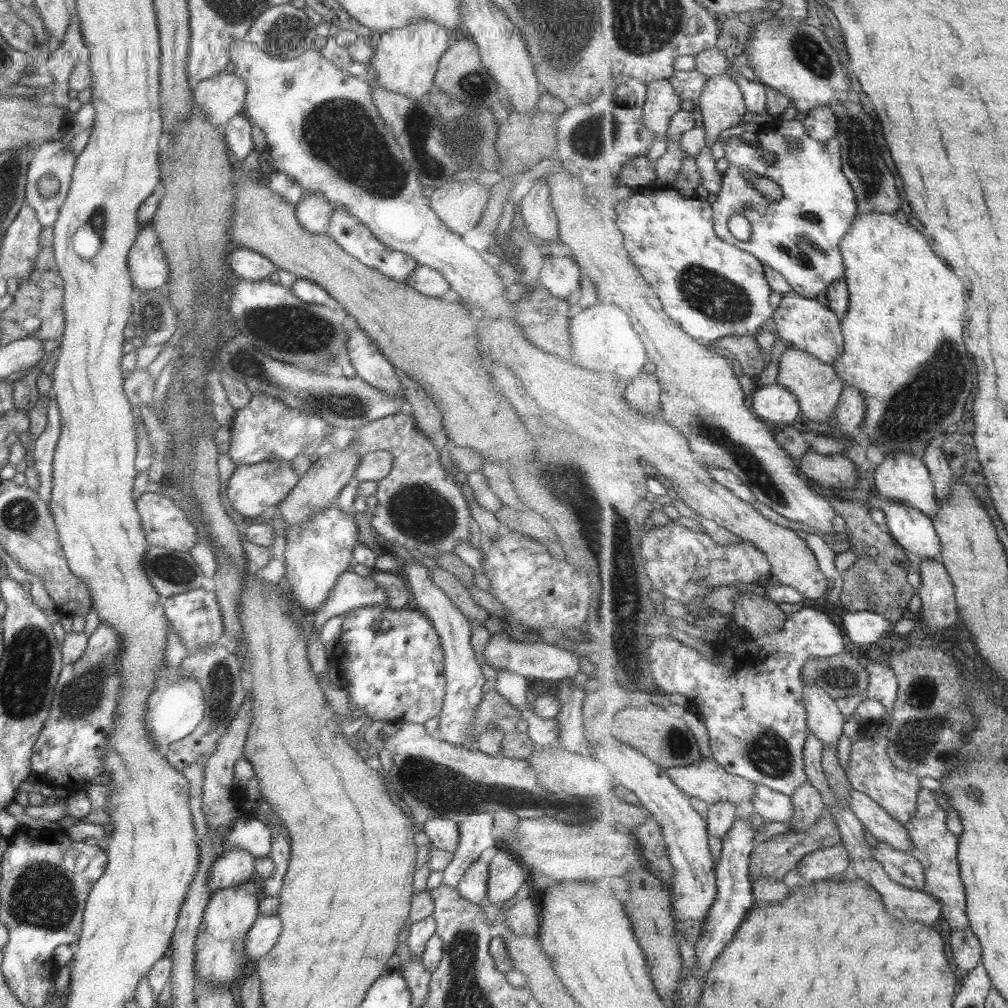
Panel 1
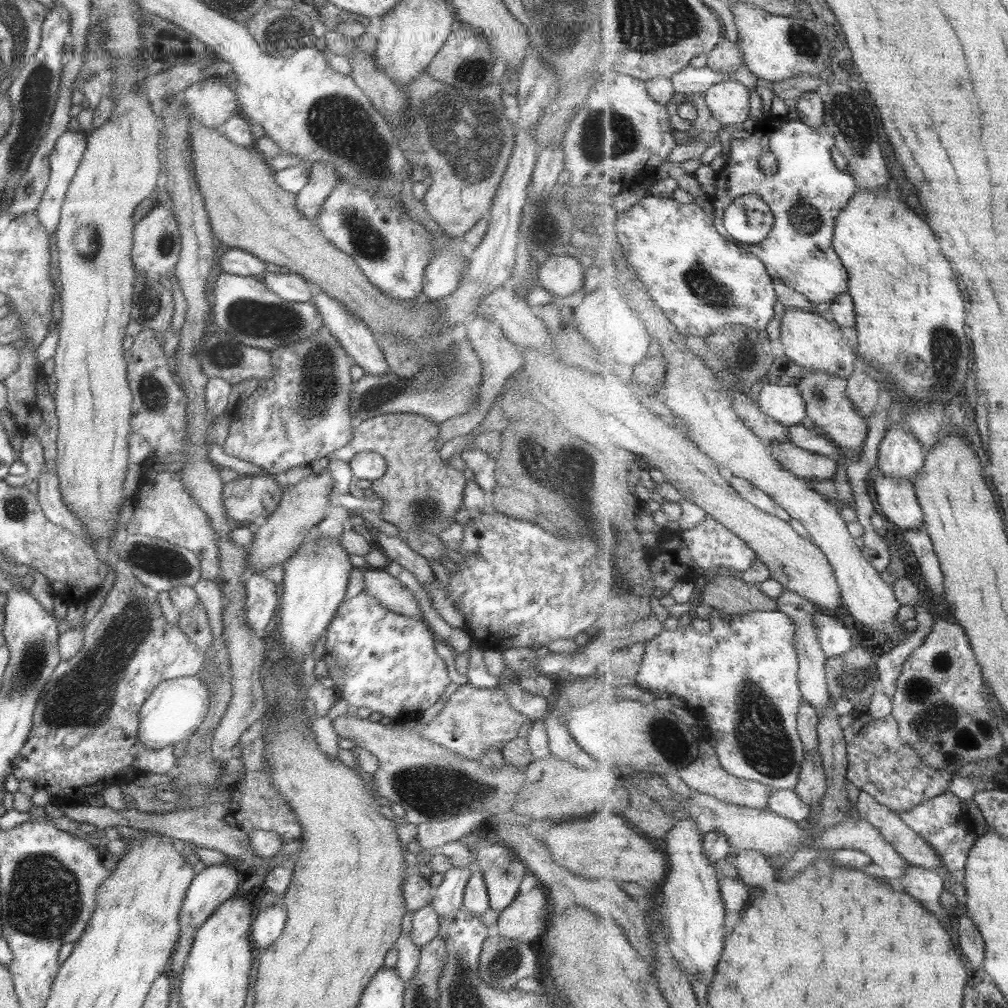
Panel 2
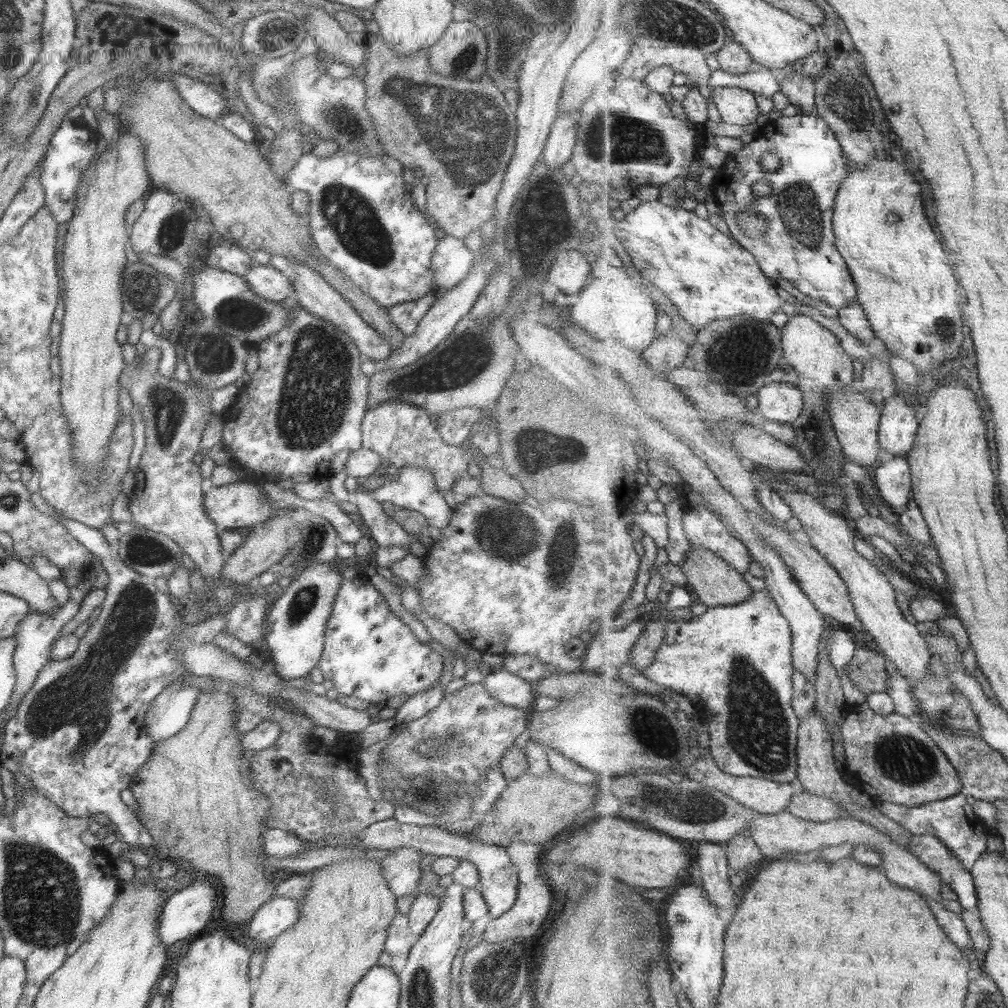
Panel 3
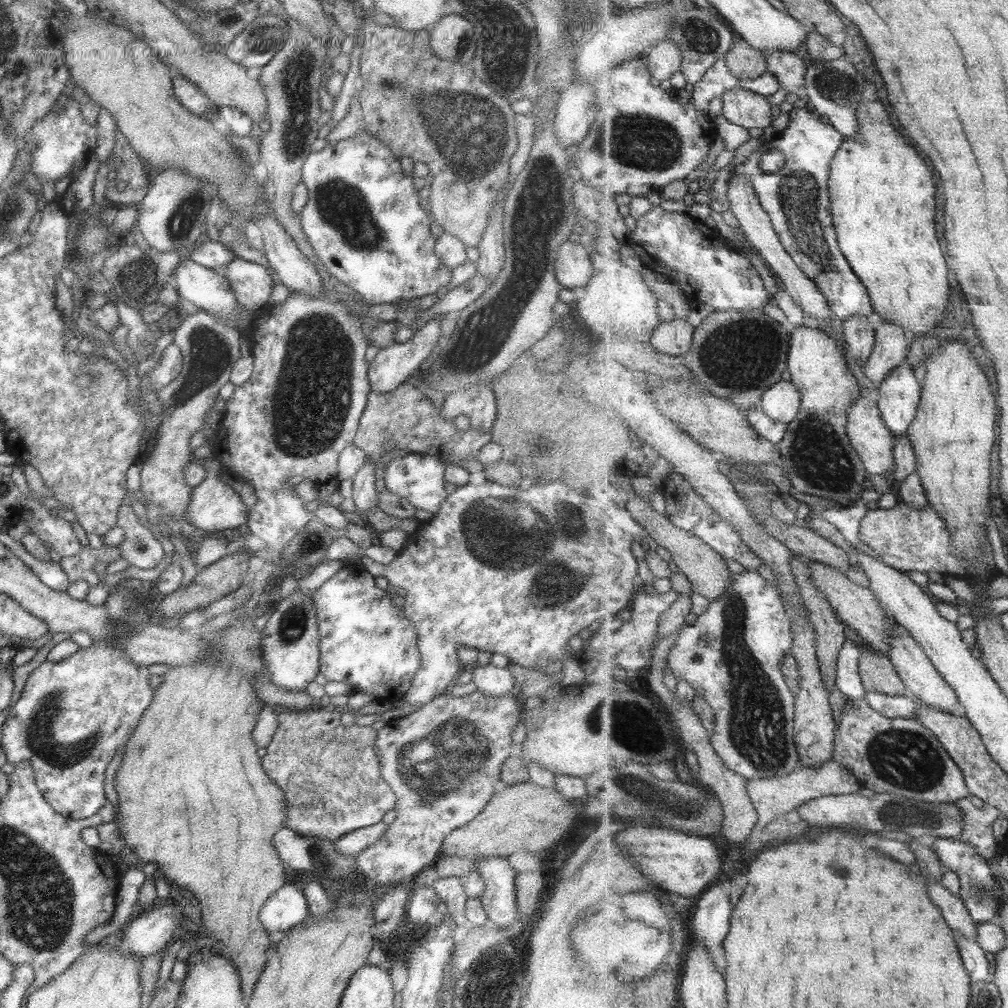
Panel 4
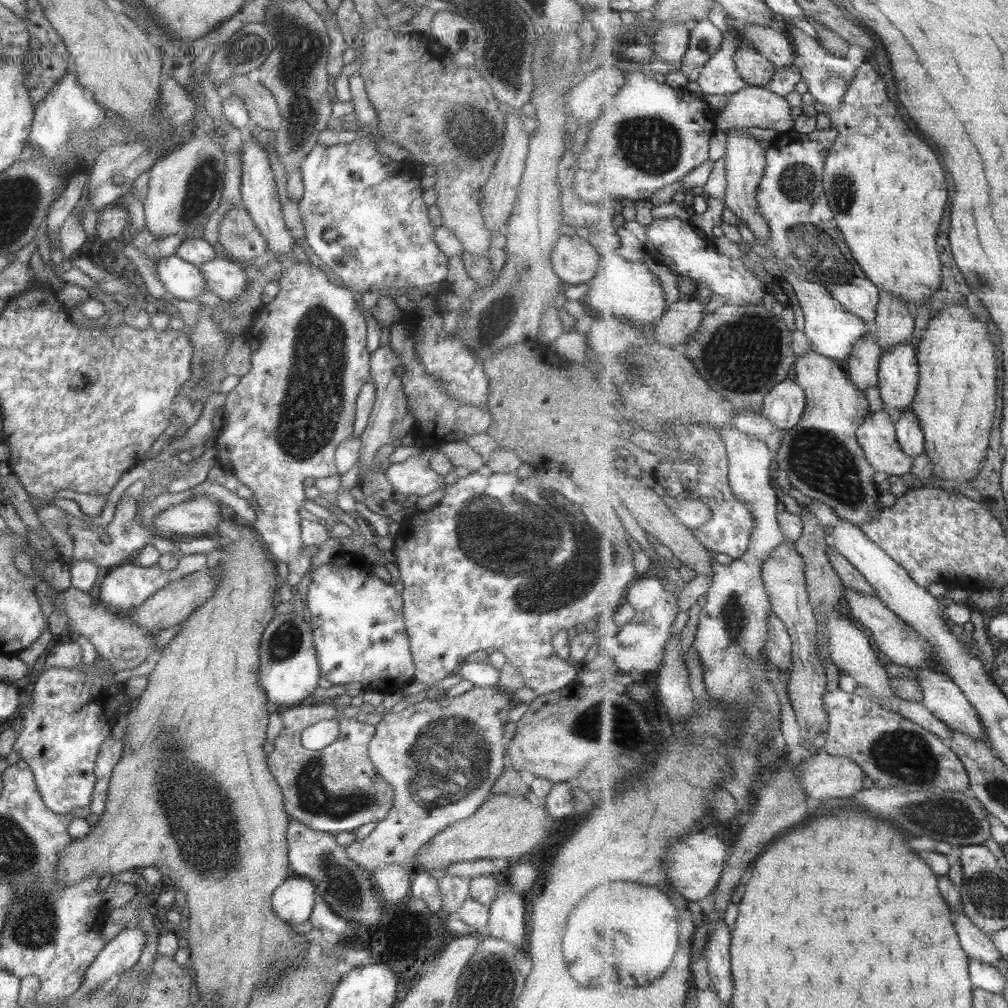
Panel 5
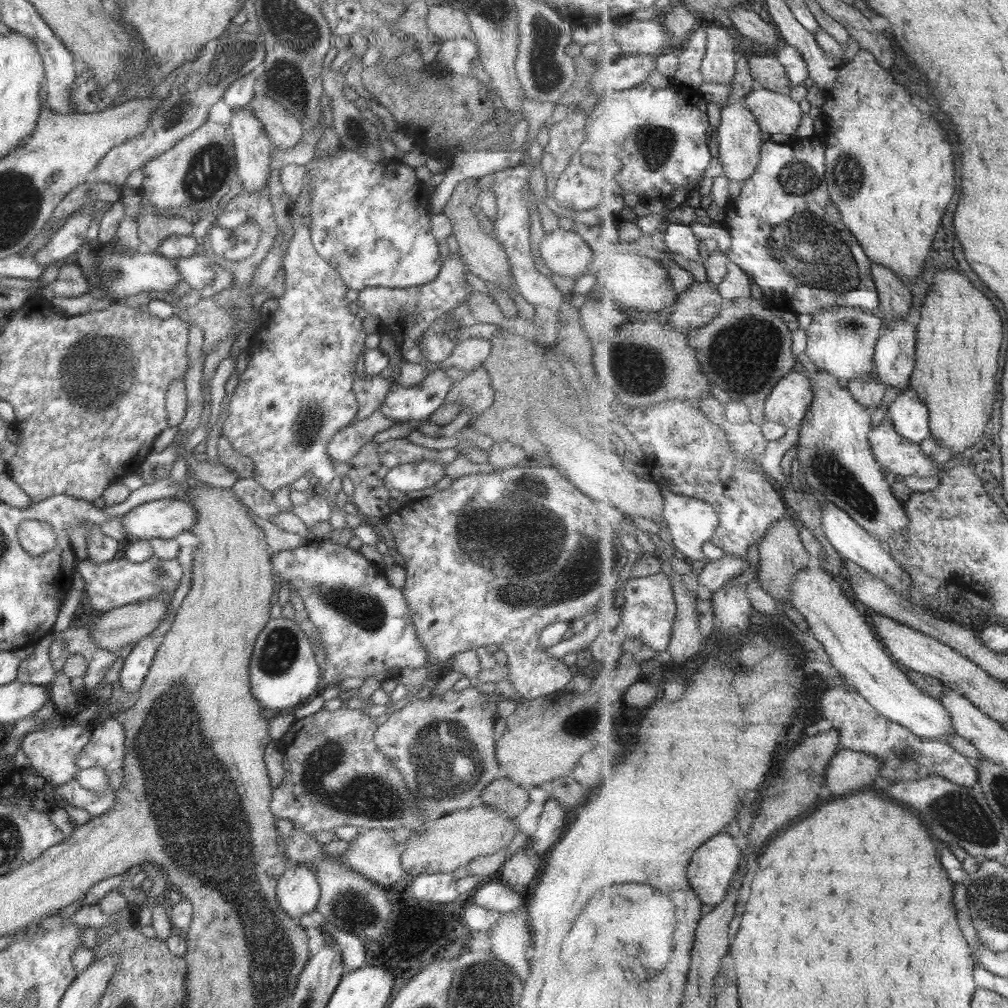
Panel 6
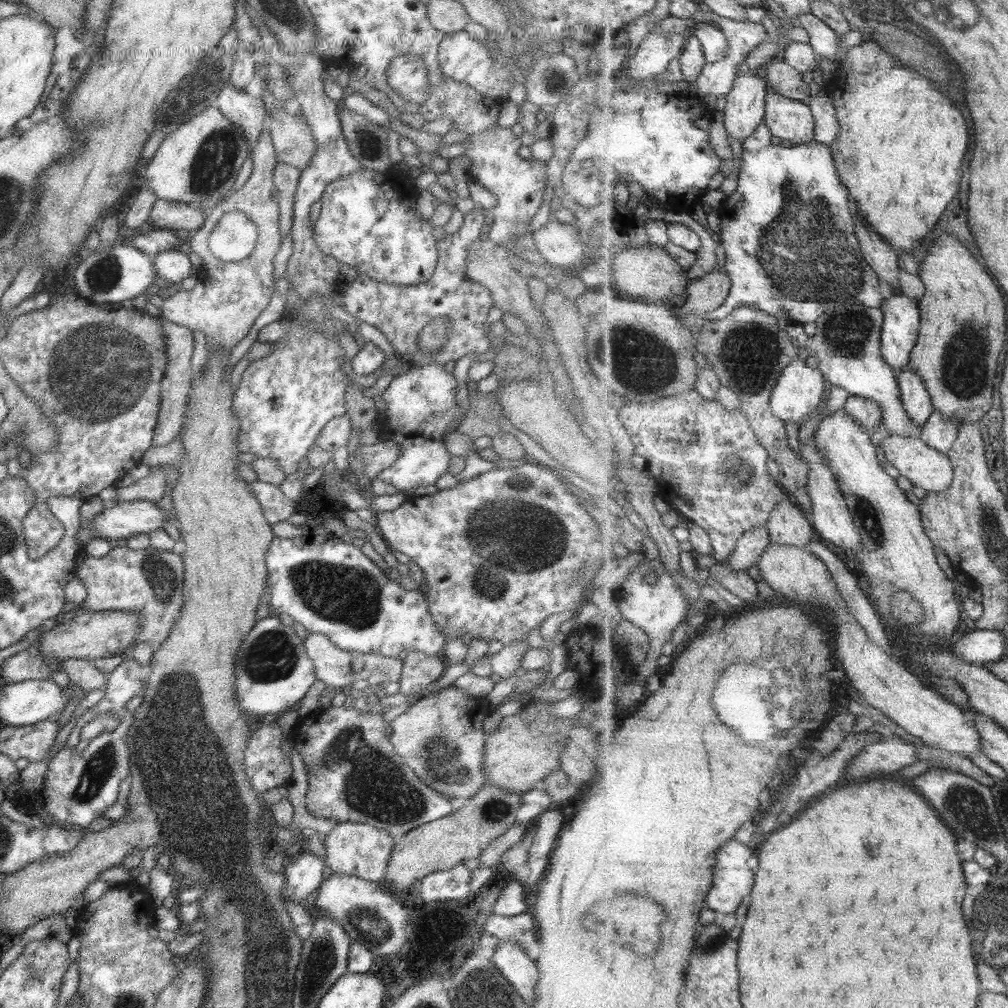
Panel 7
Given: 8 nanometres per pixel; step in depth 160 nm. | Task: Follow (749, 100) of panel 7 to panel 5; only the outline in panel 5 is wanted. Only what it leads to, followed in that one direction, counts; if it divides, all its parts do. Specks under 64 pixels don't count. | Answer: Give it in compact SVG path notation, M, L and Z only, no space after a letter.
M733 128L726 132L725 172L728 189L724 196L726 206L748 226L754 234L755 241L768 240L771 227L759 208L757 193L759 184L766 174L766 151L763 144L747 132L746 128Z

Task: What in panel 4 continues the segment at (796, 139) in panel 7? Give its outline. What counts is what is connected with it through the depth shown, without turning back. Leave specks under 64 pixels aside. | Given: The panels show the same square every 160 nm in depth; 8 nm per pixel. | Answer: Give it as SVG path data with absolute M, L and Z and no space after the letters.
M744 88L731 89L722 94L722 115L743 128L771 126L771 104L762 94Z

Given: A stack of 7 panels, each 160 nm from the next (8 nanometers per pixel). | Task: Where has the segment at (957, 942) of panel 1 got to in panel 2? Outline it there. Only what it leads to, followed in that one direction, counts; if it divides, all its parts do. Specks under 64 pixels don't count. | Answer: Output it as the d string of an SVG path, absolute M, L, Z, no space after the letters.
M963 914L958 920L958 941L973 971L980 974L985 962L986 942L975 921L968 915Z

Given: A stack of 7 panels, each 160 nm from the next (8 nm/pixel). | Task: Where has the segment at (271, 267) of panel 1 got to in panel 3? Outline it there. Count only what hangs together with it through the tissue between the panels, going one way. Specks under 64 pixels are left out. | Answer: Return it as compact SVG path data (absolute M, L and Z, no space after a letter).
M218 245L208 250L206 262L207 267L227 271L241 277L248 271L253 261L251 253L239 247Z

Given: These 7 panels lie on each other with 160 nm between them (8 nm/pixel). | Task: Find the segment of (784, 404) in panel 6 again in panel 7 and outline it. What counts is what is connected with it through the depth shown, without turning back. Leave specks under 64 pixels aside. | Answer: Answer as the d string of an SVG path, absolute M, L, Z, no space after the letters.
M801 359L783 369L770 400L775 416L794 422L799 429L803 420L819 406L825 392L825 375L819 368L810 368Z

